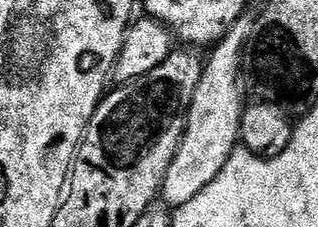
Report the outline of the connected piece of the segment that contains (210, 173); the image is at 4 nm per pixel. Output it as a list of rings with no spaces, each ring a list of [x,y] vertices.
[[[242,17],[238,19],[229,28],[227,34],[221,38],[220,43],[208,52],[210,55],[207,55],[205,59],[203,77],[199,77],[195,97],[189,102],[187,108],[185,132],[181,138],[181,147],[175,153],[175,157],[171,161],[171,169],[165,178],[163,199],[170,203],[170,208],[176,209],[187,205],[187,201],[191,201],[191,197],[203,193],[203,189],[207,189],[207,185],[211,185],[211,181],[215,181],[215,177],[219,177],[223,165],[227,165],[231,153],[239,145],[243,110],[243,102],[241,103],[241,67],[243,71],[243,56],[246,54],[247,44],[250,42],[253,33],[253,25],[254,20],[252,18]]]

